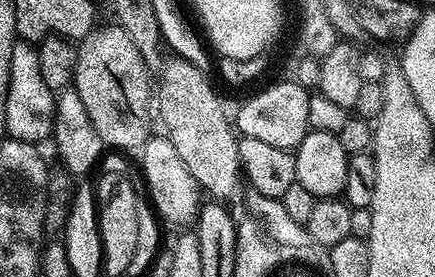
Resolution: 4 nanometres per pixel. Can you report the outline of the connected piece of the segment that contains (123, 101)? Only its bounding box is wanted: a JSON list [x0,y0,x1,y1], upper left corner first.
[73,25,152,148]

